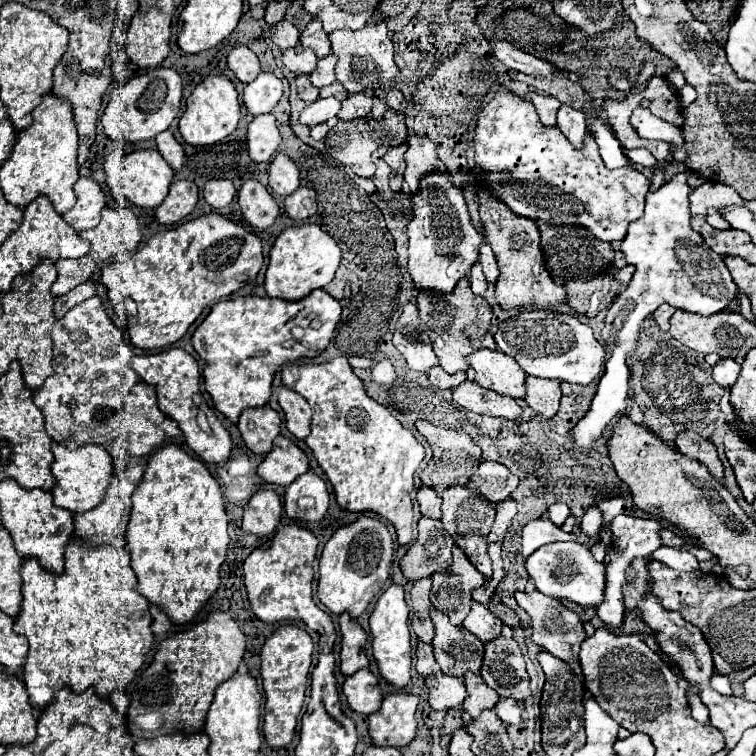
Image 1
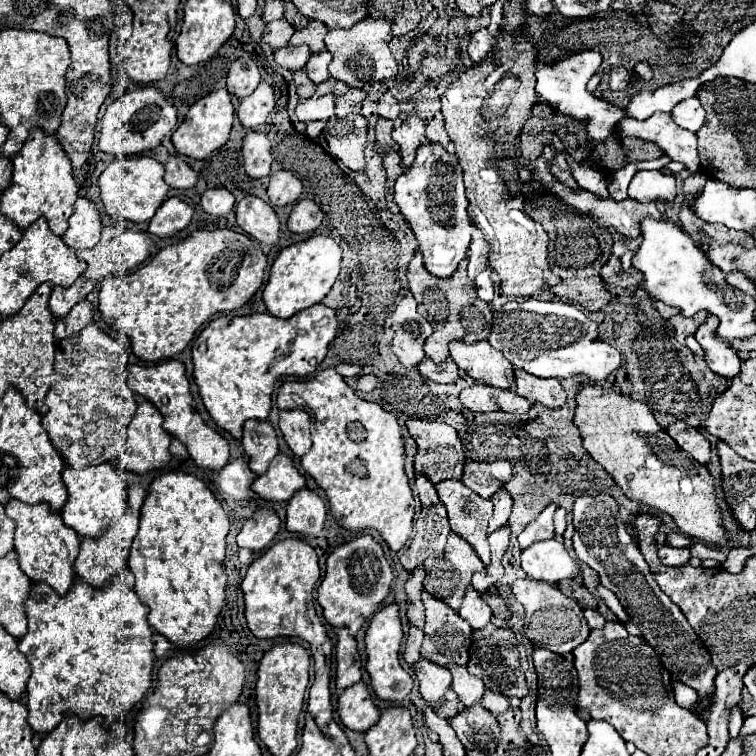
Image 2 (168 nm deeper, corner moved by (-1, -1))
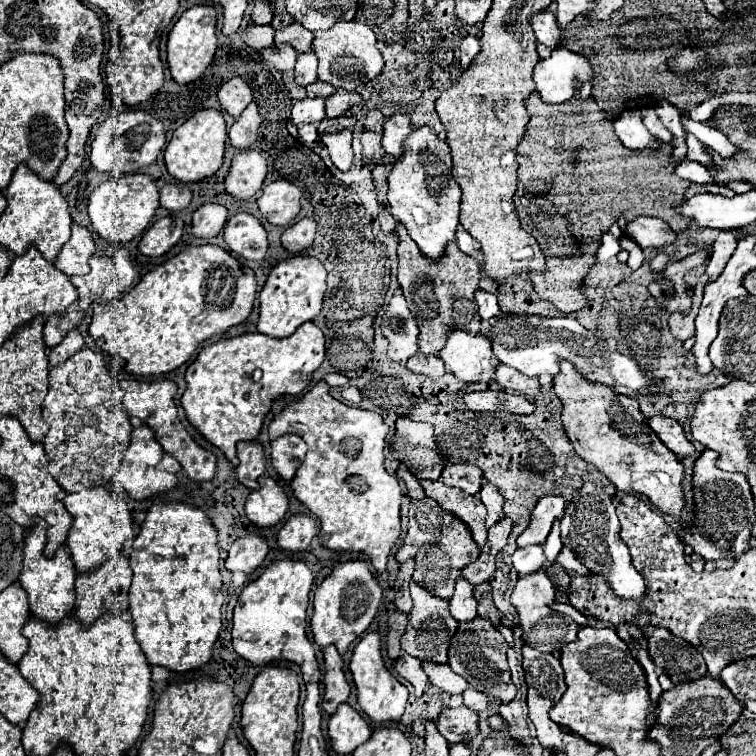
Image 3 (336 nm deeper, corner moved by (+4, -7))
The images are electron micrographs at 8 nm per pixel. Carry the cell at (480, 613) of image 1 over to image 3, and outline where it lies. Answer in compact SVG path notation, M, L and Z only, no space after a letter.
M461 577L455 583L455 593L449 601L449 609L451 609L451 615L459 623L467 623L467 621L473 621L477 617L477 601L473 597L473 589L471 589L467 579Z

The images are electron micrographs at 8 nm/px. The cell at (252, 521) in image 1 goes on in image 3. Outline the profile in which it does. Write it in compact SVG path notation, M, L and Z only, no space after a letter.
M249 533L231 545L225 567L229 571L243 571L249 575L263 563L267 553L269 547L265 537L259 533Z

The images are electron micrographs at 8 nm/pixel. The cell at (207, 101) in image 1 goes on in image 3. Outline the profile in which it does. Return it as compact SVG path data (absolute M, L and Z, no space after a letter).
M201 109L193 113L181 127L173 131L173 137L165 149L167 171L181 183L195 183L213 175L223 163L225 141L227 141L227 125L219 109Z

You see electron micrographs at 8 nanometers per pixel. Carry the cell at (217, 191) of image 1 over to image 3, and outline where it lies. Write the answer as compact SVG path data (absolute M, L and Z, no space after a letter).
M205 203L193 213L193 229L195 237L213 237L217 235L227 221L227 209L217 203Z

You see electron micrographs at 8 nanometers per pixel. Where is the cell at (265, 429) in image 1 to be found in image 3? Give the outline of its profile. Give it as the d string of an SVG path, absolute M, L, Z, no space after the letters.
M241 441L237 443L237 455L239 455L239 467L237 467L237 479L249 487L257 489L257 479L263 475L267 459L263 445L259 441Z

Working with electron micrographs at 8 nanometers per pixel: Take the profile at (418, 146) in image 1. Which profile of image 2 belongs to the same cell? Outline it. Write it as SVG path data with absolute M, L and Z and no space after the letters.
M416 115L404 119L400 125L394 127L392 139L398 143L400 155L402 155L402 163L408 169L412 165L412 161L414 161L418 143L422 143L426 139L426 135L424 135L424 121L420 117L416 117Z

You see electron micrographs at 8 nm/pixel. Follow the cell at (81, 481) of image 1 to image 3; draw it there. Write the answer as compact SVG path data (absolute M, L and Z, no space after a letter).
M85 487L85 491L67 493L63 503L73 517L73 525L67 533L67 547L77 567L77 573L95 569L107 555L121 551L125 539L133 537L127 503L123 503L117 495L113 495L105 487Z

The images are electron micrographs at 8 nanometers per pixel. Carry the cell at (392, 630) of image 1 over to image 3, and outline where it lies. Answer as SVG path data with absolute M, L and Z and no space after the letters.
M379 631L365 633L363 639L355 645L349 669L351 669L353 681L357 685L357 701L359 701L361 709L369 715L369 719L375 721L375 723L399 721L403 711L405 711L409 691L407 691L407 687L399 679L395 679L387 671L387 667L383 663L383 657L381 657L381 637L379 637Z

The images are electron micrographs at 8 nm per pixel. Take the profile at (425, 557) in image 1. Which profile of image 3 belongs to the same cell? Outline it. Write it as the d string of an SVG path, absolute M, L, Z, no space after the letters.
M429 497L411 503L409 529L403 539L403 545L395 553L395 559L399 563L407 563L409 559L415 559L421 545L433 543L433 539L437 539L437 535L441 533L441 515L443 509L437 505L437 501Z

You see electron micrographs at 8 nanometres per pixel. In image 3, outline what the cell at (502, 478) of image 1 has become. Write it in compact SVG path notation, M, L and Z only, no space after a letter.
M447 463L443 473L441 473L441 481L449 487L457 487L469 495L479 495L485 477L483 477L483 469L479 469L477 465L469 465L469 463Z

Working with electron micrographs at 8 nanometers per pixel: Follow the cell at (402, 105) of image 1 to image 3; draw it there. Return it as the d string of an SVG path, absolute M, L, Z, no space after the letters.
M369 109L367 117L365 117L365 129L375 131L375 133L383 133L383 123L385 123L385 115L379 109Z

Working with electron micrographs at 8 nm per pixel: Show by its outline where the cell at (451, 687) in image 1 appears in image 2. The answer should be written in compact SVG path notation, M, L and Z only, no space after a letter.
M420 659L412 669L418 677L420 695L426 703L438 701L450 689L450 671L446 667L438 667L428 659Z

